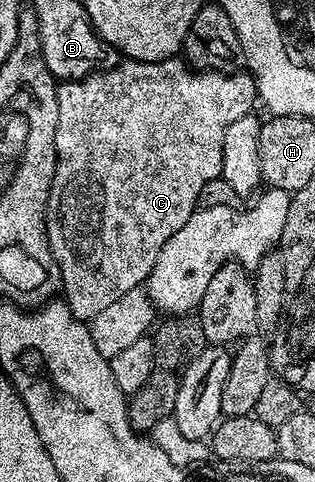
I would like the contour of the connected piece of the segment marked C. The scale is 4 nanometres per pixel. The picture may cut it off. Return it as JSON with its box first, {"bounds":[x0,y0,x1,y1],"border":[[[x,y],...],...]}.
{"bounds":[45,56,258,320],"border":[[[174,56],[164,58],[161,62],[134,62],[132,60],[118,61],[116,66],[112,66],[110,70],[99,70],[95,74],[88,74],[80,80],[65,80],[57,87],[57,99],[59,100],[59,124],[55,128],[55,156],[57,163],[55,164],[55,180],[49,189],[49,203],[47,204],[47,212],[45,213],[45,223],[47,224],[47,236],[51,244],[51,252],[55,256],[55,260],[59,264],[59,272],[61,273],[61,289],[63,291],[63,301],[69,305],[71,312],[76,318],[82,320],[91,320],[95,316],[99,316],[99,312],[103,312],[103,308],[109,307],[114,300],[119,300],[119,296],[127,296],[127,292],[138,289],[148,278],[151,268],[155,268],[155,260],[159,256],[159,252],[163,248],[163,244],[167,244],[167,240],[171,240],[171,236],[175,236],[175,232],[179,232],[179,228],[183,228],[183,224],[187,224],[187,220],[193,215],[194,210],[198,209],[197,200],[199,192],[203,192],[203,184],[207,184],[207,180],[215,180],[221,177],[221,165],[223,164],[223,140],[227,136],[227,127],[235,124],[235,120],[239,120],[239,116],[250,113],[254,109],[253,102],[258,101],[257,85],[253,79],[252,73],[237,74],[238,72],[218,72],[216,70],[196,71],[192,66],[186,64],[180,57]]]}

